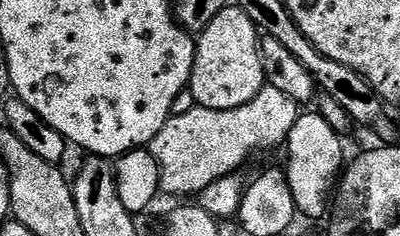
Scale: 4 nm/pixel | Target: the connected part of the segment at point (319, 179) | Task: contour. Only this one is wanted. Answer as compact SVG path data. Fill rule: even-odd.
M313 110L301 114L292 127L287 141L289 168L284 169L284 174L289 179L291 194L302 217L326 215L331 204L331 193L347 164L345 144L346 141L337 131Z

